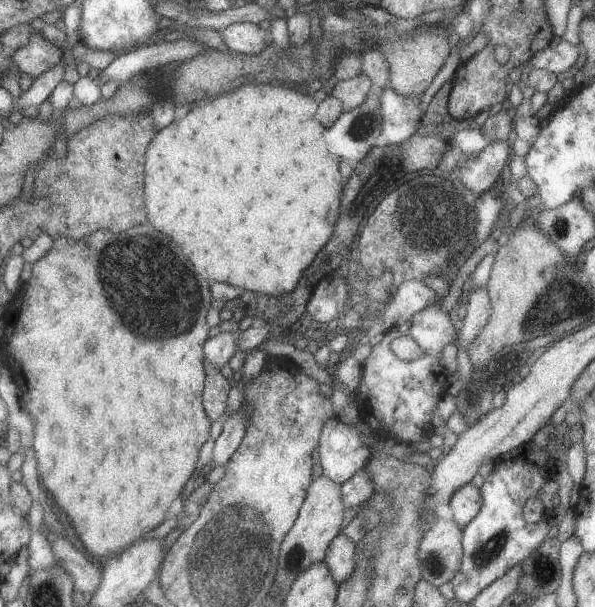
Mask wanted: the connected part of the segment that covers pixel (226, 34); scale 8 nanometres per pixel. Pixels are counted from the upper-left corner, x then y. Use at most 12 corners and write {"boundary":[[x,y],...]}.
{"boundary":[[246,22],[221,31],[234,53],[260,54],[268,31]]}

